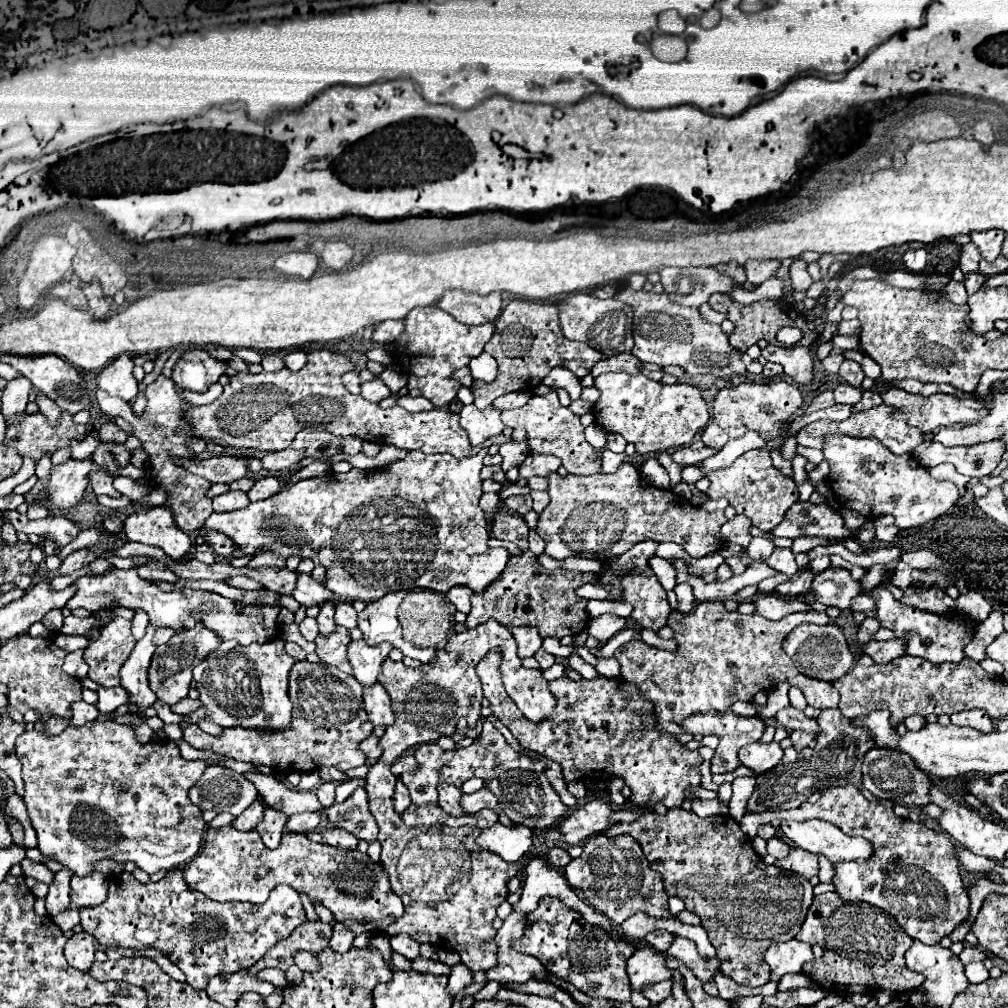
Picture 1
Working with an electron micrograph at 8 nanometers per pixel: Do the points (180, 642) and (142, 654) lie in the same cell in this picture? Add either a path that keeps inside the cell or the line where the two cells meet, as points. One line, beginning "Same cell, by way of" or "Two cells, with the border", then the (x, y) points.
Two cells, with the border (157, 699), (156, 693), (153, 693), (149, 685), (148, 670), (156, 648), (168, 642), (174, 636), (175, 631)

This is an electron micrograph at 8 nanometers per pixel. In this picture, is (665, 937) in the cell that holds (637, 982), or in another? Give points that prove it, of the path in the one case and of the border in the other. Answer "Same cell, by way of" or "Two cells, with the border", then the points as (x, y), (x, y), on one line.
Two cells, with the border (643, 942), (647, 945), (653, 946), (657, 951), (660, 951), (662, 954), (665, 954), (666, 956)

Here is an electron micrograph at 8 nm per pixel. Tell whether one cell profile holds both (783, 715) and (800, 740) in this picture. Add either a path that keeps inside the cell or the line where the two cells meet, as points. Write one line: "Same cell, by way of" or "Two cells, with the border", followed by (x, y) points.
Two cells, with the border (790, 733), (792, 733), (794, 730), (800, 729), (813, 732), (815, 735)

